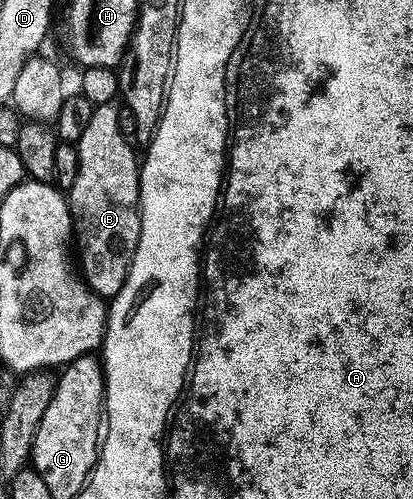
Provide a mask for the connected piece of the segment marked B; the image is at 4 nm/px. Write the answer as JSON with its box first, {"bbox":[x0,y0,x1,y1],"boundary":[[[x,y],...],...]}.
{"bbox":[65,104,141,300],"boundary":[[[115,104],[95,107],[81,140],[74,143],[79,160],[77,180],[73,180],[65,194],[71,209],[73,250],[77,255],[78,273],[88,288],[104,300],[115,298],[117,292],[121,292],[141,236],[141,158],[138,153],[135,155],[136,147],[132,139],[121,132],[118,110],[119,106]]]}

